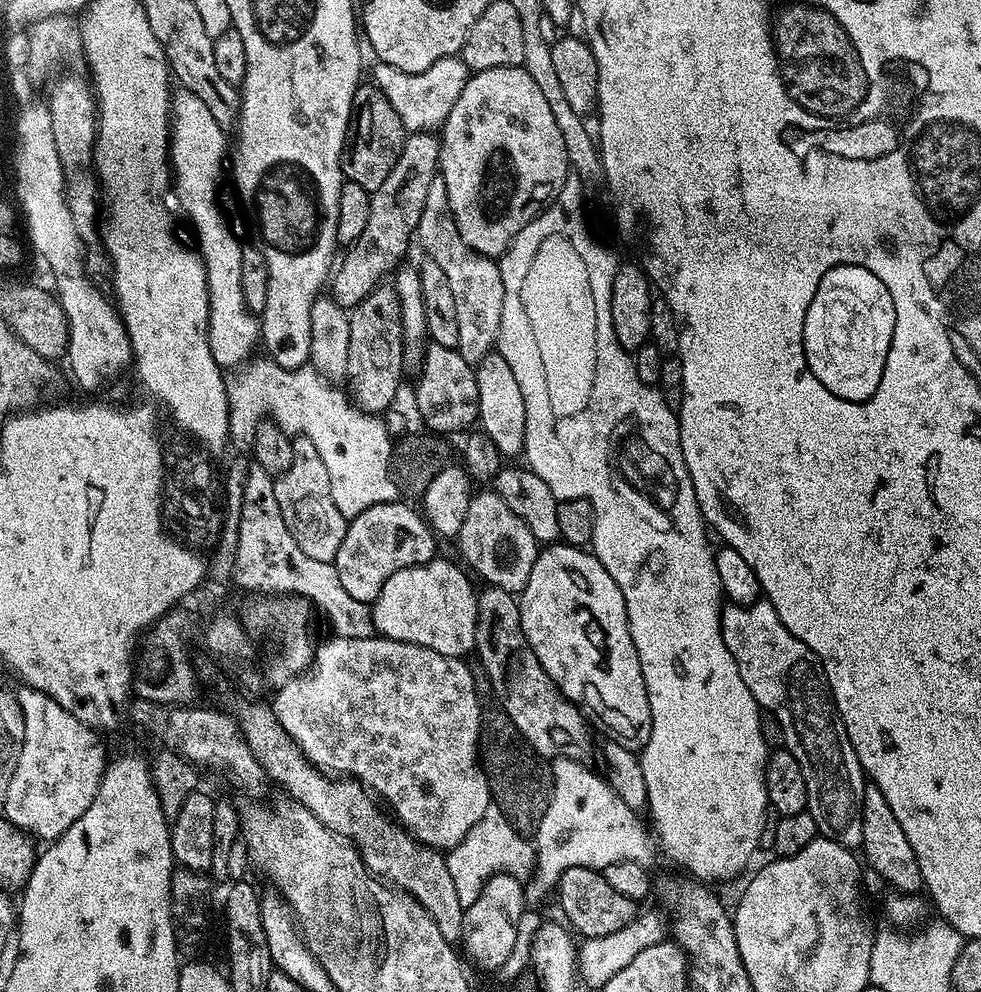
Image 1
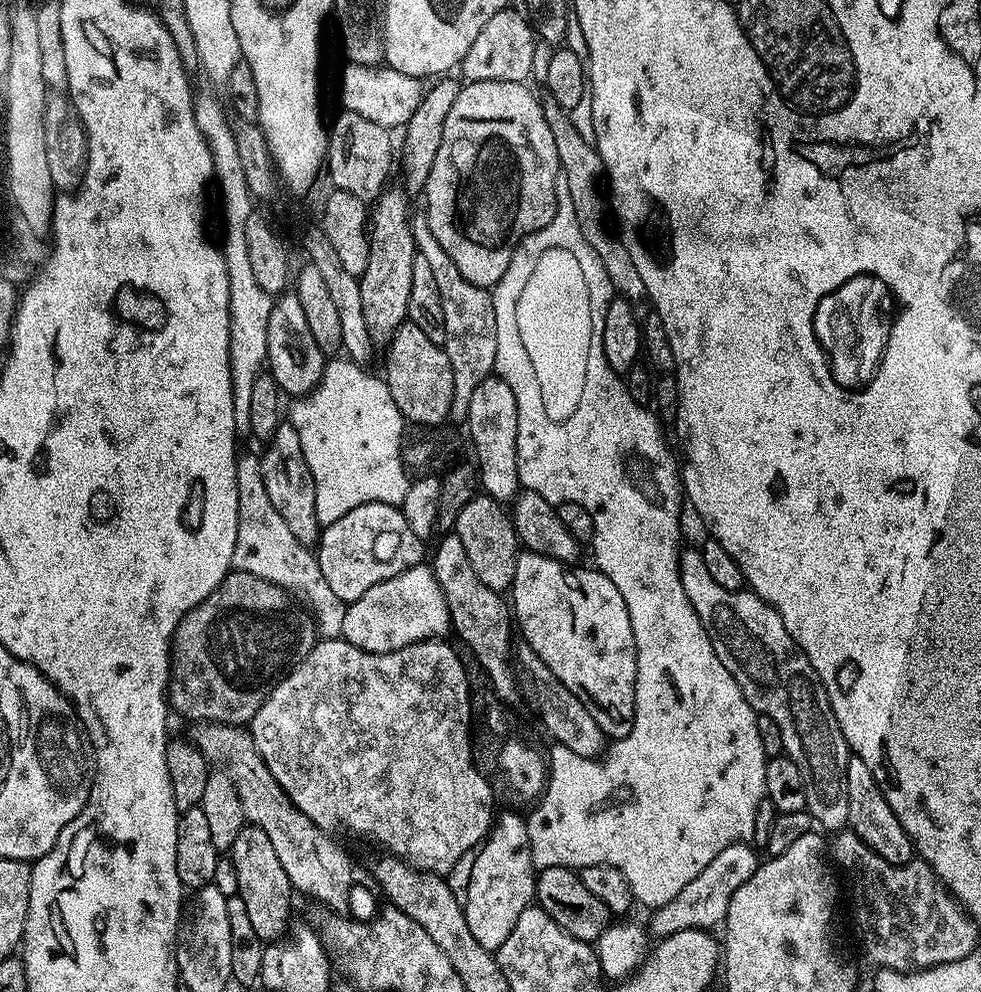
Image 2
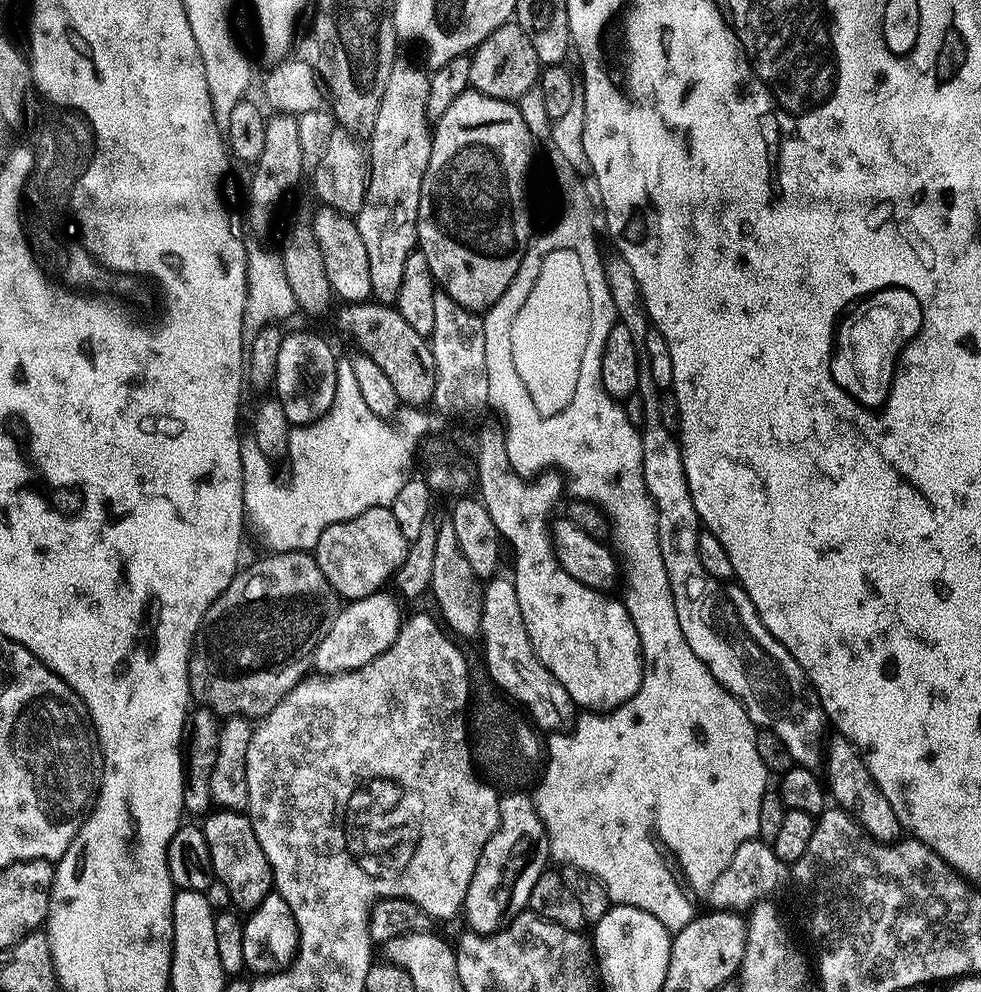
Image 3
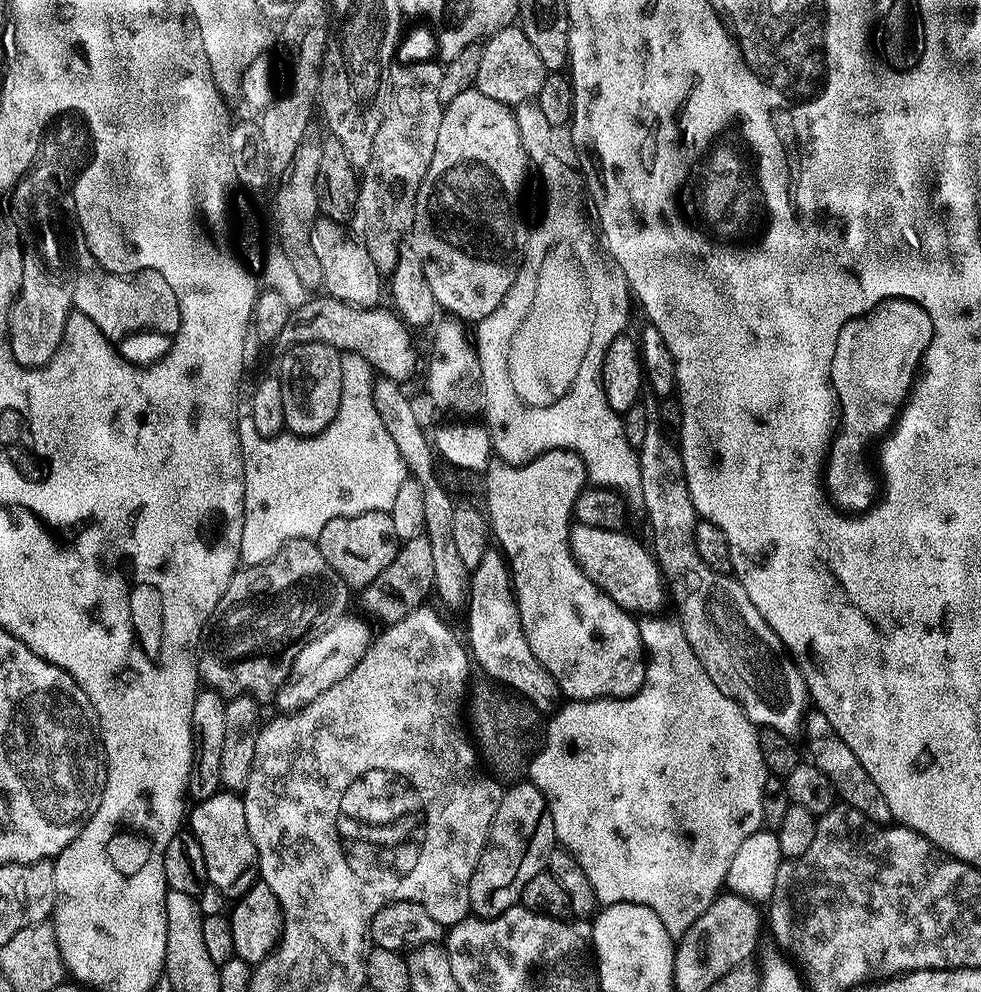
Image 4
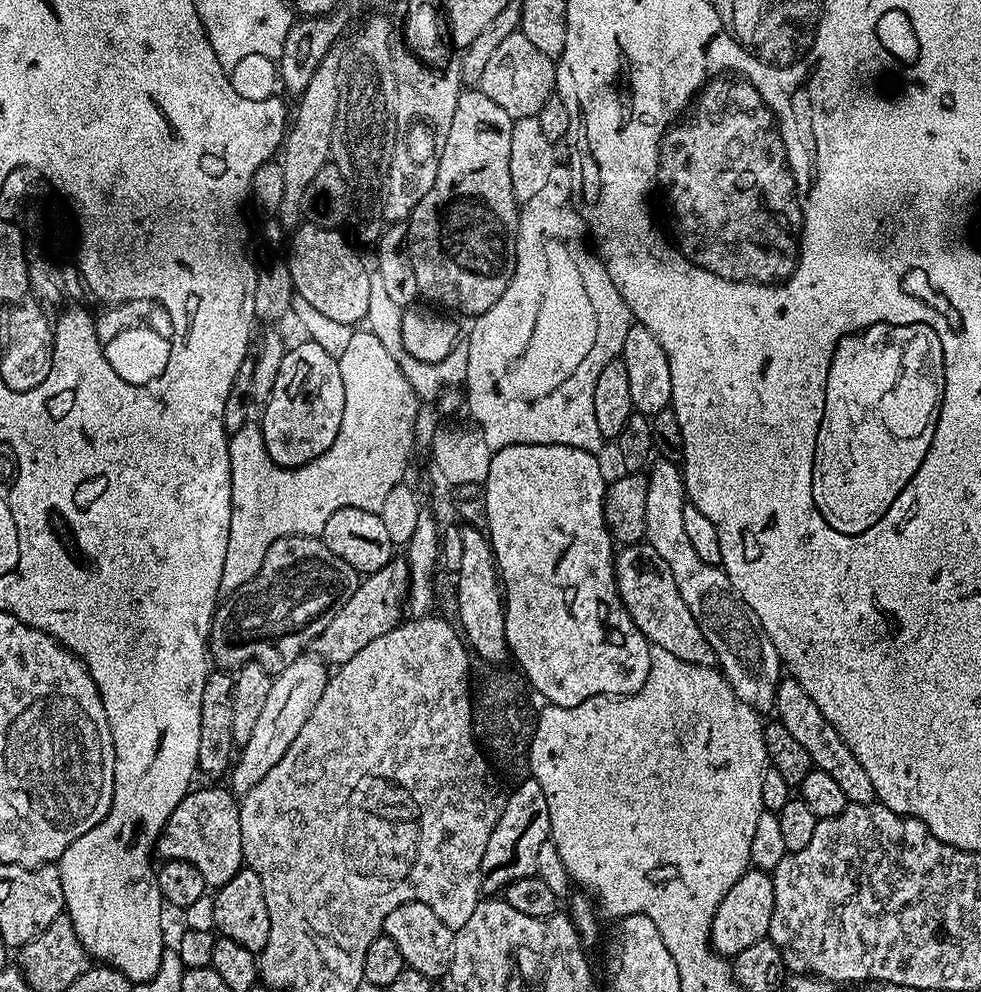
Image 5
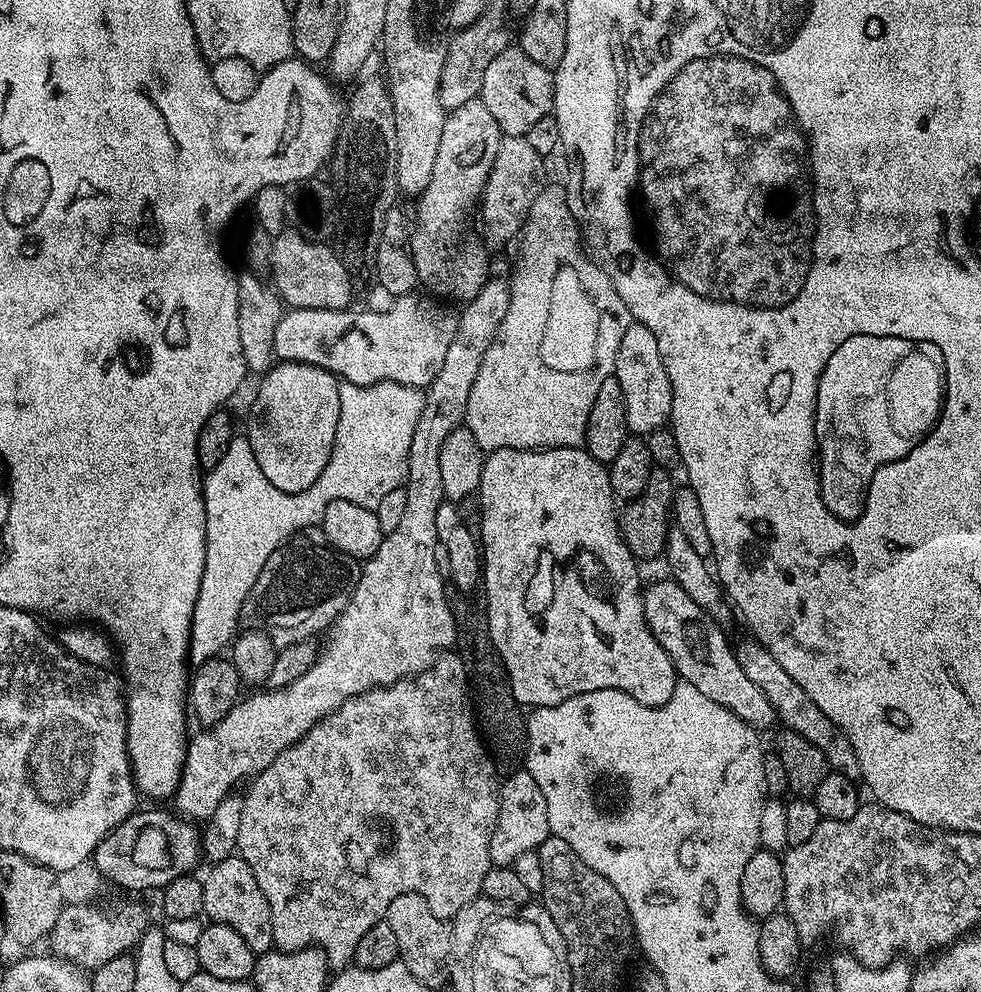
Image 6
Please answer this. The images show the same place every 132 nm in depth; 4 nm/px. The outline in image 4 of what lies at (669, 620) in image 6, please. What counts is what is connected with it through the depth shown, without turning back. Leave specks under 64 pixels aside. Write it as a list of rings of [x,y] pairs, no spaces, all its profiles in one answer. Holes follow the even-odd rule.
[[[577,523],[571,529],[572,556],[580,569],[591,578],[619,608],[629,614],[656,614],[666,602],[666,585],[660,564],[651,547],[635,540],[628,530],[615,532]]]

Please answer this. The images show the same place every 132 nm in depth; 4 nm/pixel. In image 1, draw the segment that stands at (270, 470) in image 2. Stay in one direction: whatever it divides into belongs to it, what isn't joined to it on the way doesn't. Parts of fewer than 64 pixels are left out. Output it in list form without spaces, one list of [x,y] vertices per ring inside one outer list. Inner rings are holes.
[[[300,438],[293,443],[290,470],[275,477],[274,493],[286,528],[298,542],[299,549],[315,561],[333,563],[338,546],[342,546],[348,521],[334,506],[334,497],[330,495],[330,474],[326,474],[326,465],[318,450],[314,450],[314,442]]]

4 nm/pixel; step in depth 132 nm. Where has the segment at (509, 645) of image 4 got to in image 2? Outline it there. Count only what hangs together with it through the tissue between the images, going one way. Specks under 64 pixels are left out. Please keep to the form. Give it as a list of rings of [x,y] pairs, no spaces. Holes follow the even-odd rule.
[[[520,646],[515,649],[514,660],[519,671],[532,679],[532,692],[536,695],[536,704],[540,707],[540,720],[544,723],[544,728],[556,739],[555,743],[561,748],[574,750],[576,756],[599,757],[606,748],[606,737],[604,731],[590,718],[590,710],[584,703],[576,697],[538,658],[538,654],[533,648]]]

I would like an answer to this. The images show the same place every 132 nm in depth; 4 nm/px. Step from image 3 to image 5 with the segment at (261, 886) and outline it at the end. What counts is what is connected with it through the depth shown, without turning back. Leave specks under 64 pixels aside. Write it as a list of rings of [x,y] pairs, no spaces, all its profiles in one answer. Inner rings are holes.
[[[227,787],[200,788],[189,791],[178,802],[156,843],[156,852],[164,860],[185,860],[202,874],[209,889],[220,888],[245,867],[242,850],[242,822],[237,797]]]

